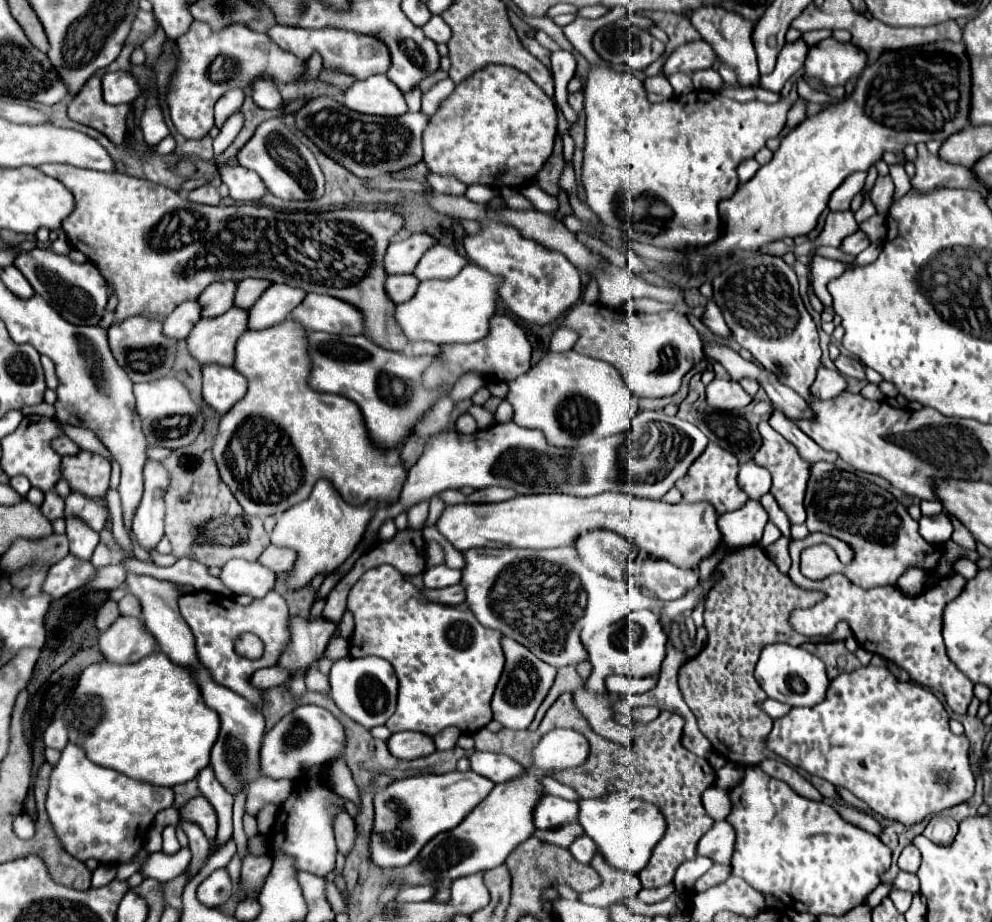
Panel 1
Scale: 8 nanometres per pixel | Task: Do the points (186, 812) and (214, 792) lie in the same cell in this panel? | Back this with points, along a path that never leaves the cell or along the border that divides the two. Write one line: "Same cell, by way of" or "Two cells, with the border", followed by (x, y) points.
Two cells, with the border (202, 795), (209, 801), (209, 804), (211, 804), (211, 806), (215, 809), (215, 812), (217, 813), (218, 832), (216, 835), (216, 840), (213, 842)

